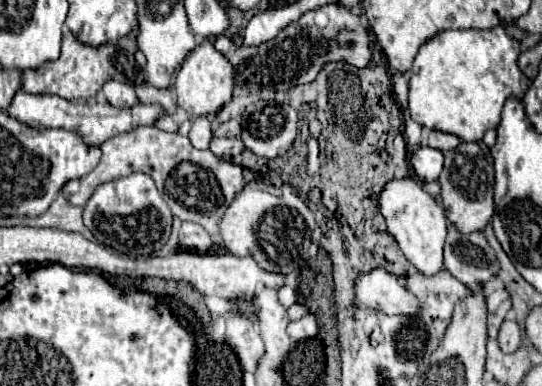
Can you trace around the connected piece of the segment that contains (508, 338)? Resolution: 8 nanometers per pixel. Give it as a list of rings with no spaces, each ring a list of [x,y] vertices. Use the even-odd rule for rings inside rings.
[[[504,320],[502,326],[500,326],[500,334],[498,334],[498,342],[500,342],[500,348],[504,352],[514,352],[522,338],[520,338],[520,324],[516,320]]]

